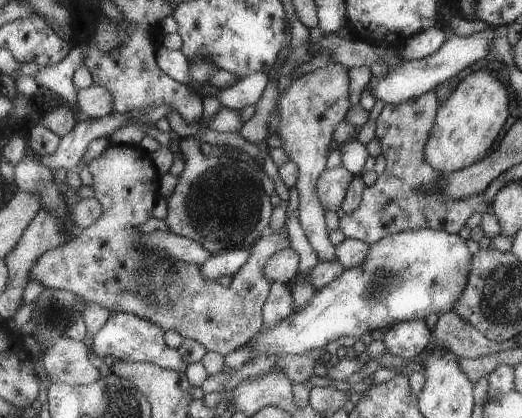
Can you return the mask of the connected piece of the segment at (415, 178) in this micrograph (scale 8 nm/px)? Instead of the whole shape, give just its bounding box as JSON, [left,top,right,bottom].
[338,89,491,245]

